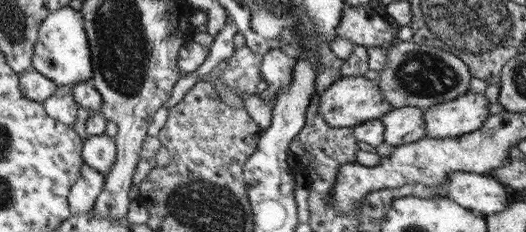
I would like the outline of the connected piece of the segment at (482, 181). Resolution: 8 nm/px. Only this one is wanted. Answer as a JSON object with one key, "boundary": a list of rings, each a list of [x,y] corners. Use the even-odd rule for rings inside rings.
{"boundary":[[[454,171],[443,188],[451,201],[482,216],[497,214],[507,207],[504,188],[488,175]]]}

